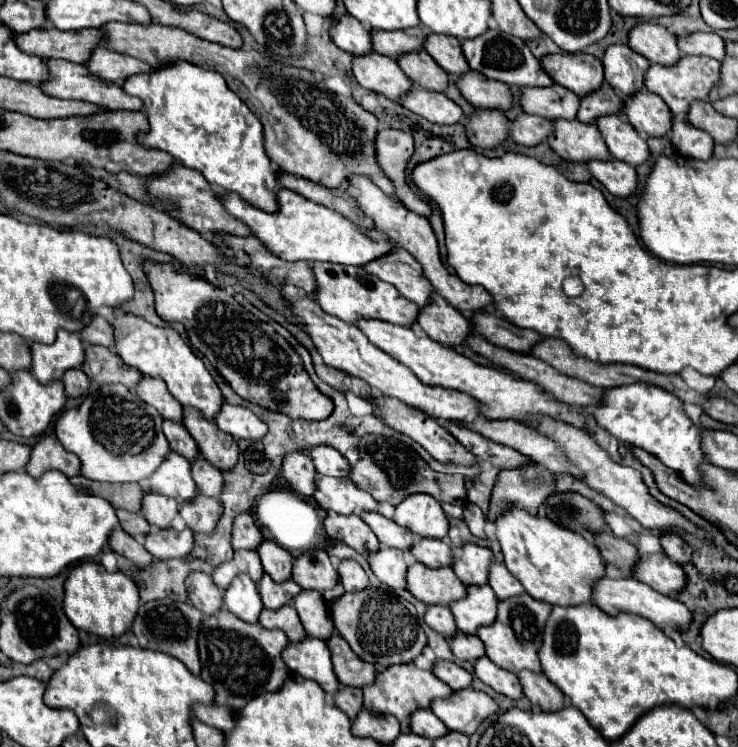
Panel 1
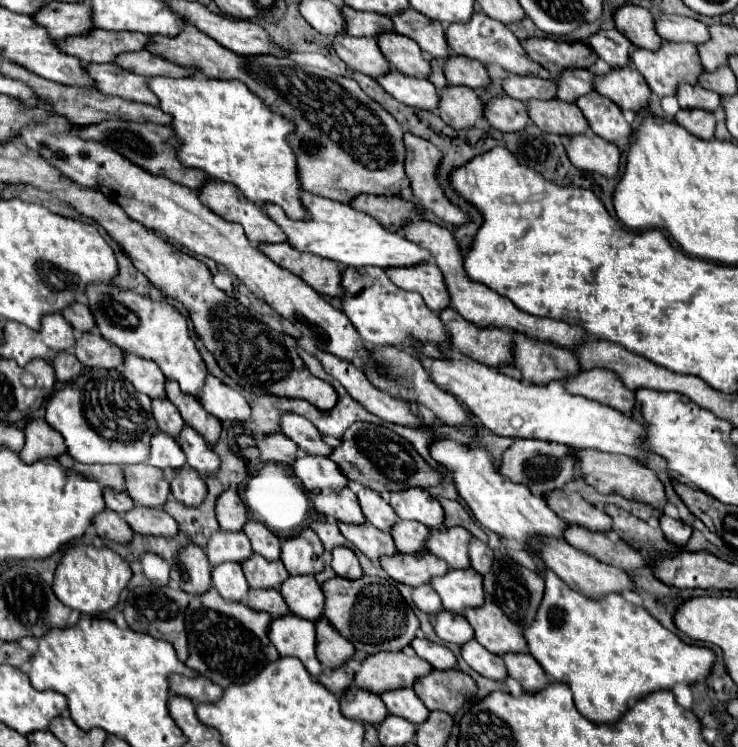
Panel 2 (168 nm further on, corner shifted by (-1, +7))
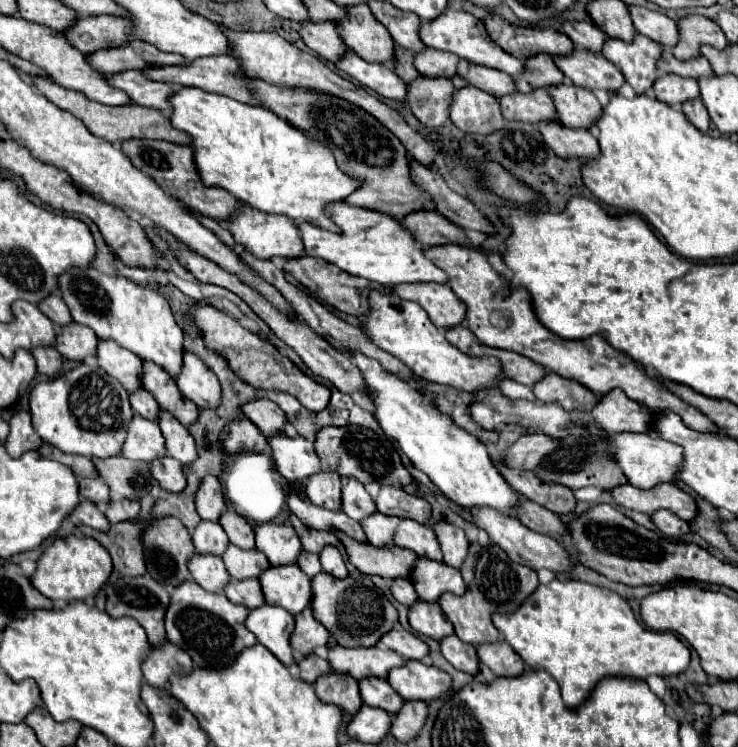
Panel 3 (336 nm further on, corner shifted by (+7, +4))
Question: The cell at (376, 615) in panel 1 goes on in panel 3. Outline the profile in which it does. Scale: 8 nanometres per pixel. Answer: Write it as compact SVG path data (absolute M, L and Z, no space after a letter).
M326 572L316 574L312 578L310 606L316 614L316 620L332 634L340 646L372 646L398 622L396 608L386 600L382 590L376 588L368 576L348 576L338 580Z

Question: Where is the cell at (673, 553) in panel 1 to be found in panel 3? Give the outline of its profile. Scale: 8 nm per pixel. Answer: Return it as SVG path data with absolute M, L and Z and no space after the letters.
M658 510L652 514L652 522L666 534L666 536L686 536L690 532L690 524L684 522L682 518L678 518L674 512L670 510Z

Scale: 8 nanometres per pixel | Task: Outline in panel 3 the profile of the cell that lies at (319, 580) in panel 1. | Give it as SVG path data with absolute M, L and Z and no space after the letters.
M256 524L256 548L266 554L272 566L282 566L284 562L296 562L302 552L296 530L290 524Z

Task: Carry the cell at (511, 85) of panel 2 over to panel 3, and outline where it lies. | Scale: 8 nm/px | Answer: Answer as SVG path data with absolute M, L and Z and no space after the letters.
M470 64L468 72L462 76L470 86L476 86L496 98L504 96L504 94L510 94L514 88L514 80L500 72L500 70L494 70L494 68L486 68L486 66L478 66L478 64Z

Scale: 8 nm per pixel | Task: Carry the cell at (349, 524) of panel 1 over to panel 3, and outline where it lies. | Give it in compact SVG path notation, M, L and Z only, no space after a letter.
M328 470L320 474L312 474L306 480L306 496L314 506L322 506L328 510L340 510L340 476Z

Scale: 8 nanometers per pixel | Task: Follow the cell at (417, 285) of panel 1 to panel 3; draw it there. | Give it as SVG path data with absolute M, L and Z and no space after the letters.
M400 284L394 286L394 292L404 300L420 304L440 330L456 328L464 322L466 304L458 300L448 284Z

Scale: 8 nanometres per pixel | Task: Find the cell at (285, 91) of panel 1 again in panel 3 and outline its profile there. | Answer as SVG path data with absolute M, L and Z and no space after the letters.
M256 78L248 82L268 110L328 146L334 152L338 166L348 172L348 176L360 178L364 182L360 190L348 196L348 204L380 210L384 214L392 214L394 218L402 218L416 210L436 210L436 204L432 202L430 194L420 190L410 178L410 162L406 148L384 126L380 138L380 122L376 122L376 118L372 118L368 112L360 110L358 106L352 106L350 102L344 102L342 98L308 94L308 90L276 90L276 86L268 86L266 82L260 82Z

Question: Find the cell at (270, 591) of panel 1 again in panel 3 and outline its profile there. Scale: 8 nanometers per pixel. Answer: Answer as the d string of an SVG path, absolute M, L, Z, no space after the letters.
M228 546L228 550L222 554L222 560L230 572L232 578L244 580L244 578L258 578L258 574L270 566L268 558L260 554L260 550L240 550L238 546Z

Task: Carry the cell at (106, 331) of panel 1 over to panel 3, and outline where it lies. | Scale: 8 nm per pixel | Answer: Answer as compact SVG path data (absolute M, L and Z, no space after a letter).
M52 292L48 298L44 298L44 302L38 304L38 308L54 322L54 324L70 324L72 316L68 314L68 306L64 306L64 300L58 296L58 292Z

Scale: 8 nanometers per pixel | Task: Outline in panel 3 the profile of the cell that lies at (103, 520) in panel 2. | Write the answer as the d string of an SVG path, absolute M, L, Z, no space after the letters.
M80 502L70 514L68 514L68 518L78 526L78 524L86 524L86 526L92 526L92 528L96 528L96 530L102 530L102 532L106 532L108 530L108 526L110 526L110 522L106 520L106 516L102 514L102 510L98 510L98 506L96 504L92 504L92 502Z

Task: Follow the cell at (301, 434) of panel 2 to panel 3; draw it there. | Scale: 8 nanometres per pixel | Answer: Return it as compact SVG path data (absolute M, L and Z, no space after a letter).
M254 398L254 400L246 402L246 404L242 404L240 410L248 420L252 420L260 428L260 432L264 436L284 432L284 422L286 422L284 412L272 400Z

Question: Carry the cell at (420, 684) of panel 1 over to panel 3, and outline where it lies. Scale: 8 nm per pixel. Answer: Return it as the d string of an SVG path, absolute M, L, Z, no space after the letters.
M336 644L328 648L328 662L334 672L350 674L356 680L360 680L366 676L386 678L388 670L392 670L394 666L402 666L404 658L394 650L382 648L382 646L344 648Z

